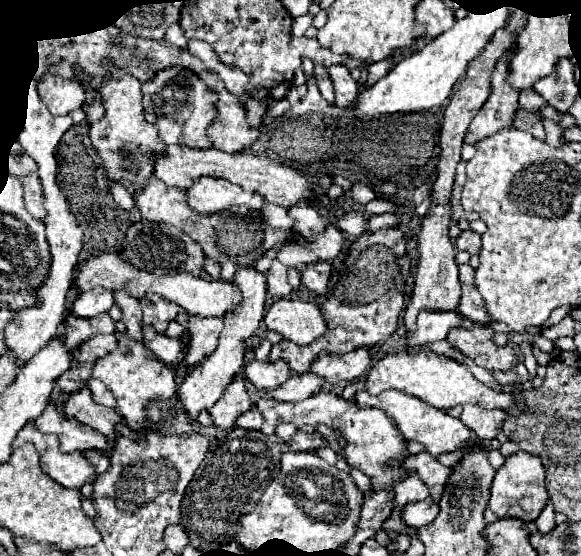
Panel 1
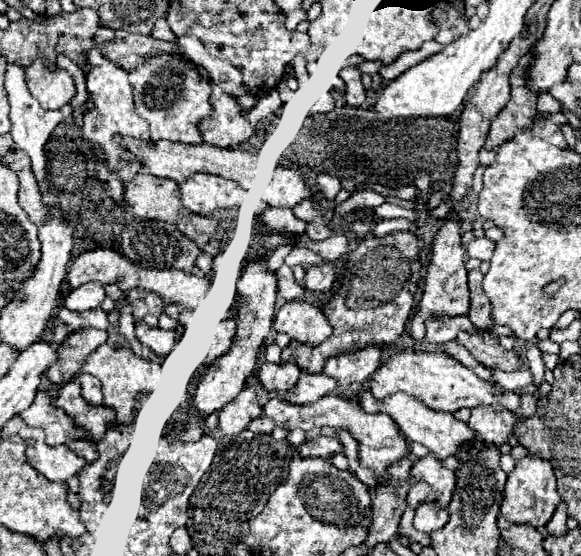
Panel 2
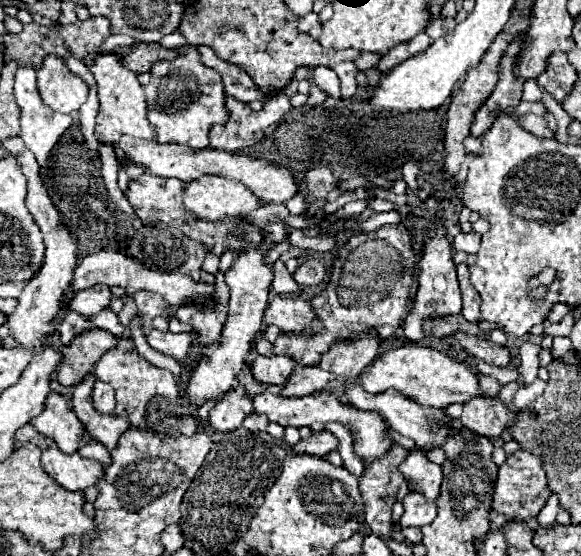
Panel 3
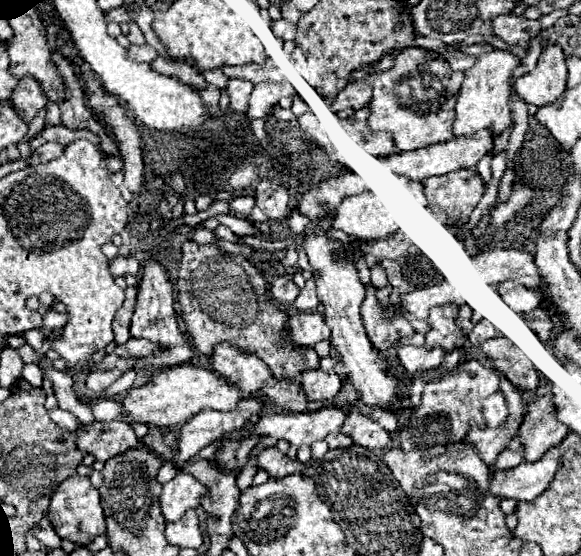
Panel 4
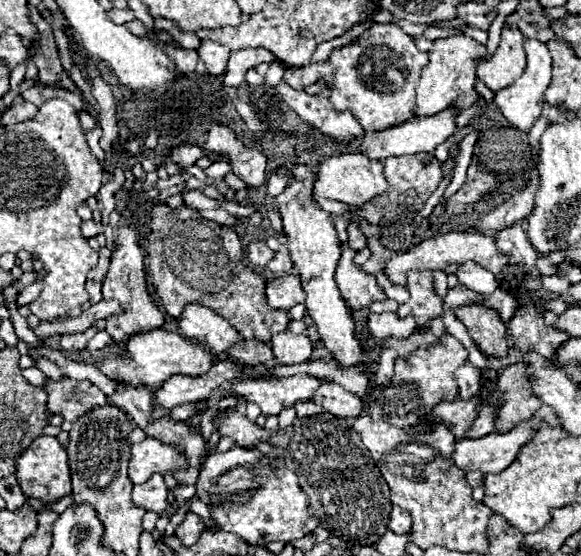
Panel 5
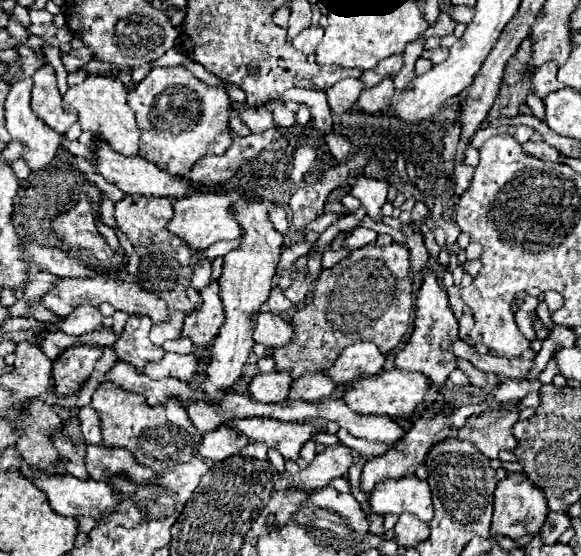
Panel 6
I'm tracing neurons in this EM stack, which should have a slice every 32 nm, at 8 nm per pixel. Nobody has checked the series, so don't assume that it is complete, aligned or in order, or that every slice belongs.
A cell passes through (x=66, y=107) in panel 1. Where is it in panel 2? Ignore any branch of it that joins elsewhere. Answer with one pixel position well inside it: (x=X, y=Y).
(x=53, y=87)

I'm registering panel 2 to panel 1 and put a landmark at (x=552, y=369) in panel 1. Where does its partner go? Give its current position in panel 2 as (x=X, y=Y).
(x=559, y=373)

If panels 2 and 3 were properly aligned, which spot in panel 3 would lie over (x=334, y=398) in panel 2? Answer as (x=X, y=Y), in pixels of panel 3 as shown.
(x=327, y=394)

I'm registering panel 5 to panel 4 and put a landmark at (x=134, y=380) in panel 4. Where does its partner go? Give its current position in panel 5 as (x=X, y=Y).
(x=106, y=342)

